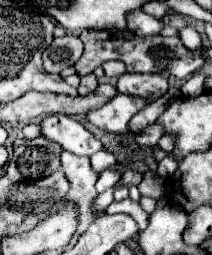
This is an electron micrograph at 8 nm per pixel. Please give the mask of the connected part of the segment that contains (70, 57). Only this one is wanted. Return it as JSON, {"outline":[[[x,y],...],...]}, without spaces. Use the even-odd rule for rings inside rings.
{"outline":[[[65,34],[63,38],[55,38],[53,44],[43,52],[43,66],[47,72],[59,74],[61,70],[73,66],[81,54],[83,42],[73,34]]]}

